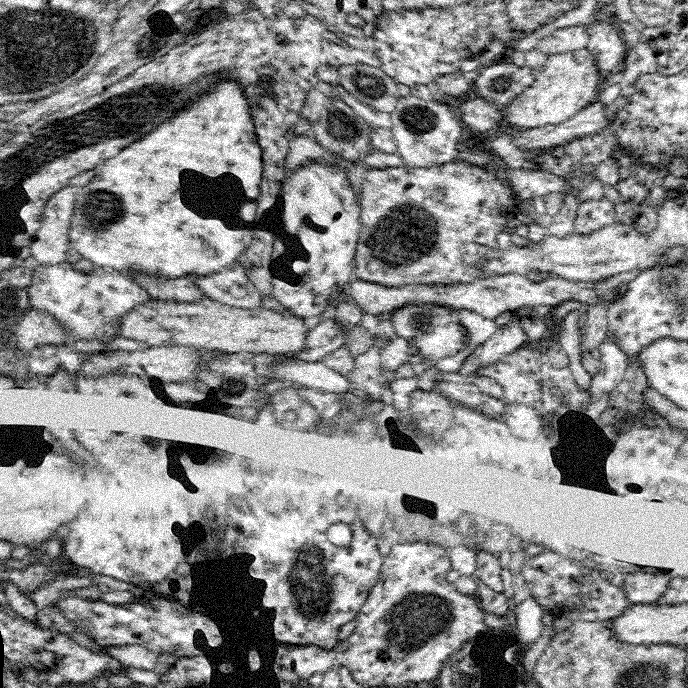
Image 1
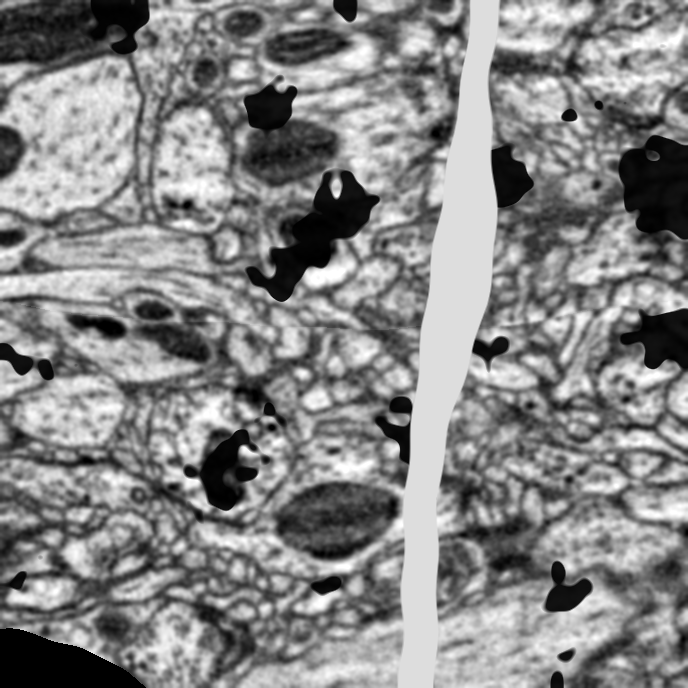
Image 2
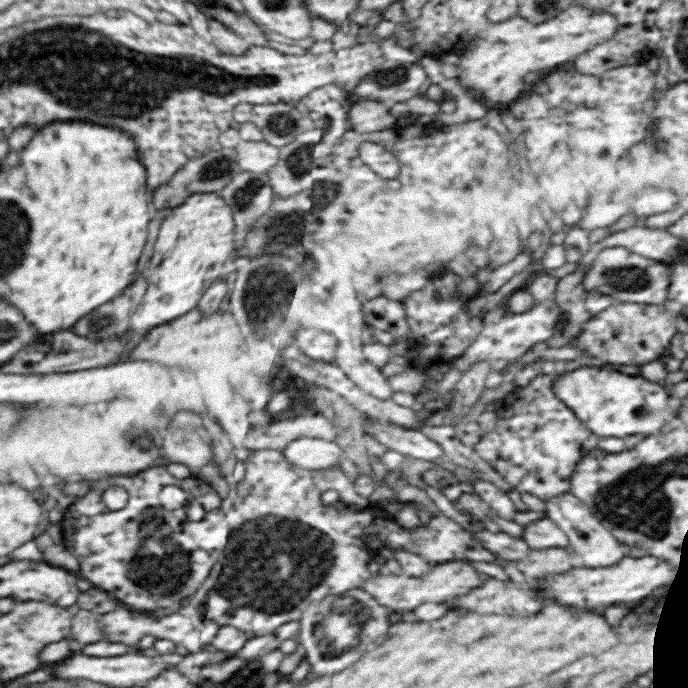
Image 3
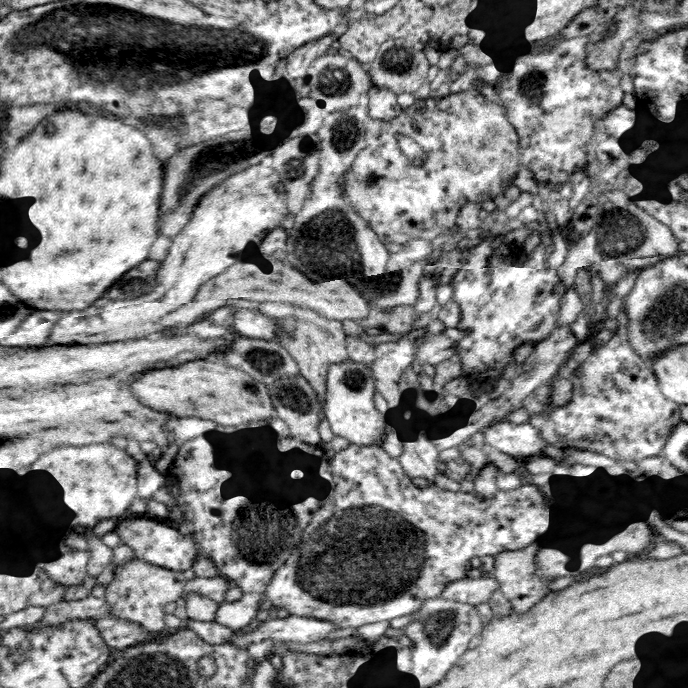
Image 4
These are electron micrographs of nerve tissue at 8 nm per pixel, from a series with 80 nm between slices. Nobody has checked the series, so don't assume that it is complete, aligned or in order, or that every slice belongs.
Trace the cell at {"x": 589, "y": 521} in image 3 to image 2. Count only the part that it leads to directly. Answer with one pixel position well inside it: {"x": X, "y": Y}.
{"x": 678, "y": 433}

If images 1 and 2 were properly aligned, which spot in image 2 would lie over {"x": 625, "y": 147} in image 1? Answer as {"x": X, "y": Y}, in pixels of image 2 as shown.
{"x": 592, "y": 93}

